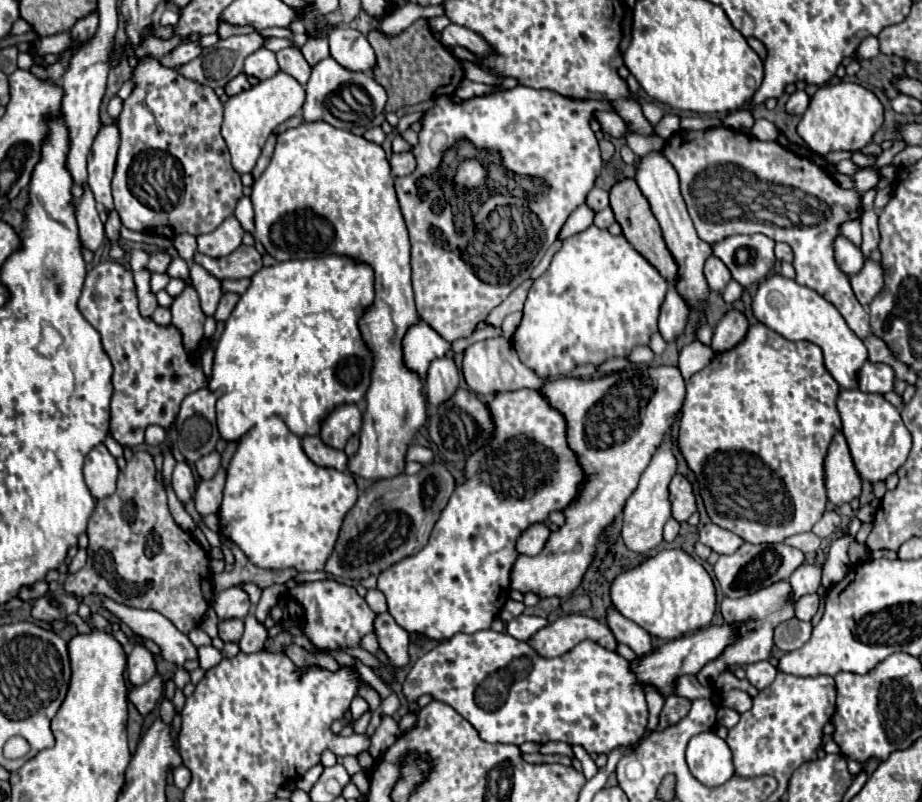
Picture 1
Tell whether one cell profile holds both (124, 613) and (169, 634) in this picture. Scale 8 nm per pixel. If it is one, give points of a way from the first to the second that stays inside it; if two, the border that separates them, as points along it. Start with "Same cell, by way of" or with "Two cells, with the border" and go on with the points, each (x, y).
Same cell, by way of (161, 624)

